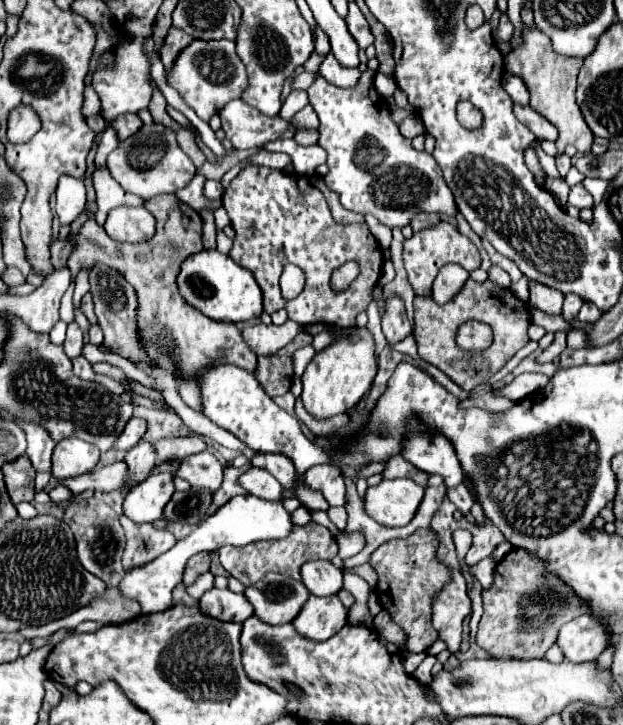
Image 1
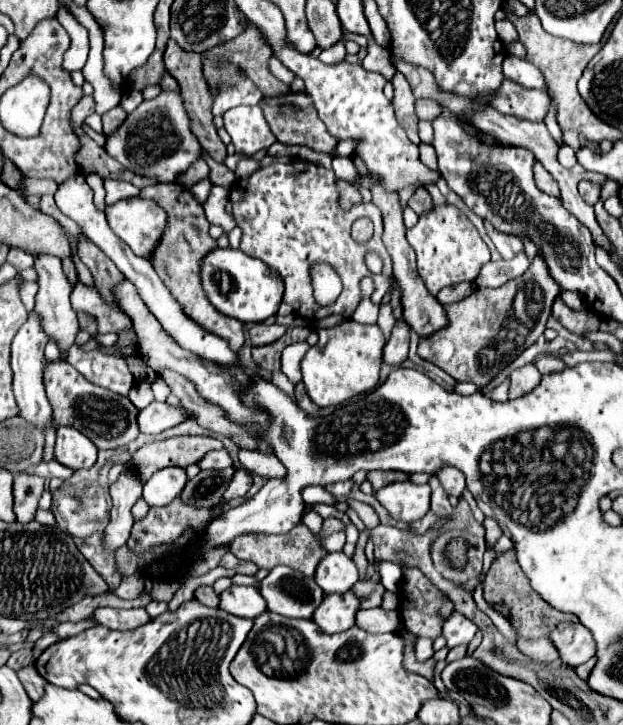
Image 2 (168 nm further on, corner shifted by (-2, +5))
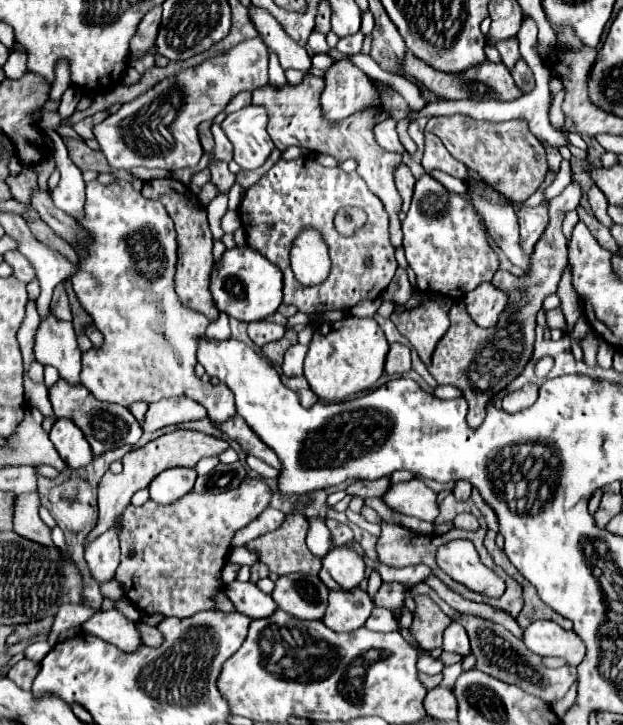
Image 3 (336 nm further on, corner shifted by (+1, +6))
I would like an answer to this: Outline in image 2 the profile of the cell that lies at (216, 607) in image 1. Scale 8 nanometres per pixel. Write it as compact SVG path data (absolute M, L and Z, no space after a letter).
M232 585L220 595L220 609L236 617L256 619L256 615L262 615L266 611L266 603L256 587Z

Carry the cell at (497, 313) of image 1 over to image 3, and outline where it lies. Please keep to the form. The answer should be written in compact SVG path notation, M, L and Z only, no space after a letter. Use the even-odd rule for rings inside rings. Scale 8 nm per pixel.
M571 182L559 196L549 200L549 226L541 234L539 242L535 244L535 252L529 262L529 270L525 276L515 276L511 272L499 270L493 278L493 286L507 292L507 308L501 312L499 320L491 328L481 328L473 322L473 318L467 314L465 304L453 302L449 310L451 326L445 332L445 336L439 340L431 364L427 366L433 378L439 384L451 384L463 390L463 396L469 402L469 418L467 424L477 428L485 418L485 404L491 400L491 396L499 390L503 390L515 376L521 374L523 366L529 362L533 352L533 340L535 340L535 316L543 306L543 300L549 294L555 294L559 288L559 280L567 268L565 262L565 246L567 238L561 232L561 220L563 214L569 210L575 210L581 202L581 184ZM473 392L487 392L489 396L475 396Z

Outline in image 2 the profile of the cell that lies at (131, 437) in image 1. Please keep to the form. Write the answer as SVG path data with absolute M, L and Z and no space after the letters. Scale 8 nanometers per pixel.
M150 403L146 409L140 411L138 415L138 425L140 425L140 431L142 433L148 433L148 435L158 435L186 419L190 419L192 413L182 409L182 407L172 407L168 403Z

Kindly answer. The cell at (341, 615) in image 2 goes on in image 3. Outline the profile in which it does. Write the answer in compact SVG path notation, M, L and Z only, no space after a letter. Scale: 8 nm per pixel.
M333 590L329 592L329 606L323 624L335 632L351 632L365 624L371 610L373 602L365 590Z

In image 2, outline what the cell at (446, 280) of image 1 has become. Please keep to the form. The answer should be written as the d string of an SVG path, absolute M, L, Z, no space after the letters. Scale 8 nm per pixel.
M460 283L460 285L454 285L454 287L442 289L442 291L436 295L436 299L438 299L442 305L450 305L450 303L462 301L462 299L468 297L472 291L474 291L474 285L472 285L472 283Z

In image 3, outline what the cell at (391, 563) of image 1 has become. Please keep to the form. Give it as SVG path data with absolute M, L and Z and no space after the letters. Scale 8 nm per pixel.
M415 594L413 624L409 626L411 636L421 648L435 650L443 642L443 630L451 624L451 618L441 612L441 608L425 594Z

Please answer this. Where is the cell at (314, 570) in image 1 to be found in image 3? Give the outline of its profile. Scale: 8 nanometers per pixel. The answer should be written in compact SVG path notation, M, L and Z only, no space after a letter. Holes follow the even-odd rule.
M345 546L333 548L323 558L323 568L319 572L321 582L329 590L353 590L365 576L365 564L361 556ZM351 586L351 588L341 588Z

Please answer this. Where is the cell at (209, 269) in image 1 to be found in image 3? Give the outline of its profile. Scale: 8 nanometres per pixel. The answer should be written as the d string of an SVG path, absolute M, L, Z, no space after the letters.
M249 246L225 250L223 256L215 262L209 286L215 306L219 312L241 322L257 322L273 314L283 298L283 272L279 266L269 262L265 256L257 254Z

